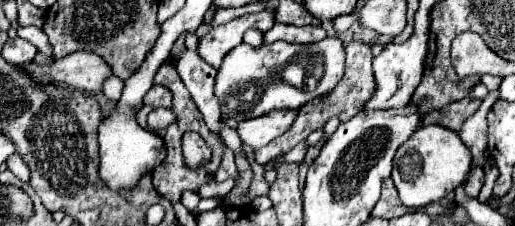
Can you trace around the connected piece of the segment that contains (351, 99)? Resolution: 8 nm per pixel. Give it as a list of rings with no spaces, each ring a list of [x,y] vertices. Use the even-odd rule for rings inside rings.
[[[351,42],[347,44],[347,62],[345,62],[345,76],[343,80],[323,98],[317,98],[309,104],[305,104],[303,108],[299,108],[299,116],[295,120],[295,124],[279,138],[275,138],[273,142],[269,142],[267,146],[255,150],[255,162],[265,166],[269,164],[271,160],[275,160],[277,156],[283,156],[287,154],[297,142],[301,142],[303,138],[307,138],[313,130],[325,126],[325,122],[331,118],[331,116],[339,116],[341,122],[347,122],[351,120],[355,114],[359,114],[363,110],[363,104],[371,98],[373,94],[373,88],[375,88],[375,82],[373,82],[373,68],[371,68],[371,62],[373,62],[373,56],[371,56],[371,48],[369,44],[365,42]]]

